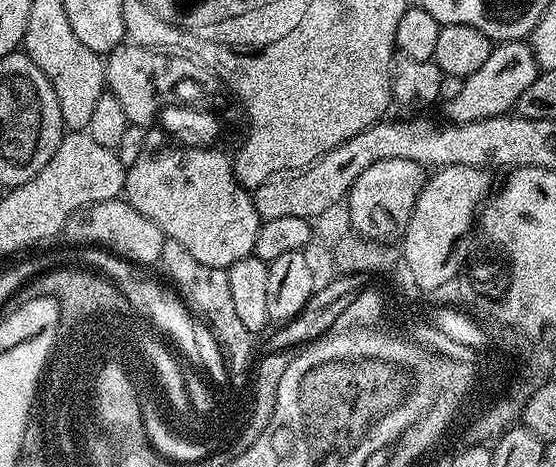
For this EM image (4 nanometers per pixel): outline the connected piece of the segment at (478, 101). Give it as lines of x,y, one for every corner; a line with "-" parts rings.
504,41
493,46
482,67
465,78
458,97
447,100
449,120
453,124
469,123
509,114
515,108
518,97
522,97
525,89
536,80
537,74
536,58
527,42

